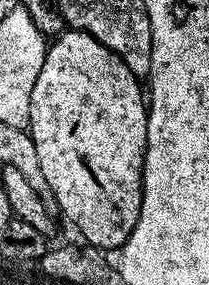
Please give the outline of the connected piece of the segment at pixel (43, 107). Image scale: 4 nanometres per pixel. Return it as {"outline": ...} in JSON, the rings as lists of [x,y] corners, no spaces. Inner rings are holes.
{"outline":[[[67,29],[47,46],[44,57],[44,69],[40,69],[40,77],[36,77],[36,85],[32,89],[32,113],[30,114],[29,133],[36,145],[36,157],[40,157],[40,169],[44,172],[44,181],[54,194],[56,207],[66,214],[66,219],[94,247],[114,247],[121,249],[127,237],[138,223],[140,205],[142,204],[142,162],[146,156],[146,116],[148,103],[144,98],[144,87],[139,76],[134,75],[128,65],[120,57],[116,57],[107,47],[100,45],[88,33]]]}

